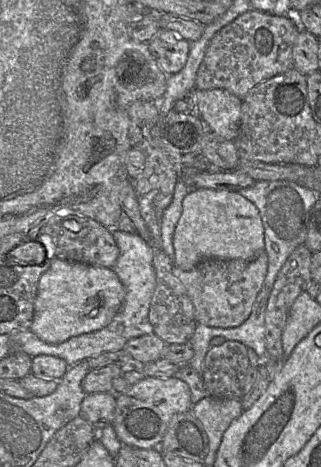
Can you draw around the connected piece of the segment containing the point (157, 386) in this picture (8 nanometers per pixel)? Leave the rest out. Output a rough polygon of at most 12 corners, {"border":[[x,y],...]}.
{"border":[[144,377],[116,398],[122,444],[159,448],[171,419],[189,411],[190,388]]}

